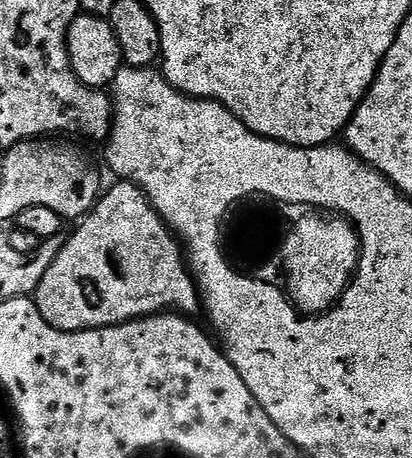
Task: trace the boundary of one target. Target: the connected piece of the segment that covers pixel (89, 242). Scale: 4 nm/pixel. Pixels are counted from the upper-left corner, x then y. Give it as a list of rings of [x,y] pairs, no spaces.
[[[120,180],[115,184],[117,186],[112,186],[109,190],[107,187],[100,194],[99,201],[91,213],[76,227],[81,226],[72,235],[67,235],[65,244],[58,252],[54,264],[50,264],[50,268],[46,268],[46,276],[42,276],[42,284],[38,284],[34,295],[36,307],[38,312],[42,312],[44,319],[54,328],[59,330],[100,330],[103,326],[117,326],[123,322],[134,322],[141,318],[147,318],[150,314],[167,311],[169,308],[176,312],[183,312],[188,316],[195,315],[195,310],[201,309],[202,299],[198,293],[198,283],[192,277],[191,269],[186,265],[186,254],[176,235],[168,229],[168,225],[160,218],[160,213],[149,204],[148,197],[133,182]]]

